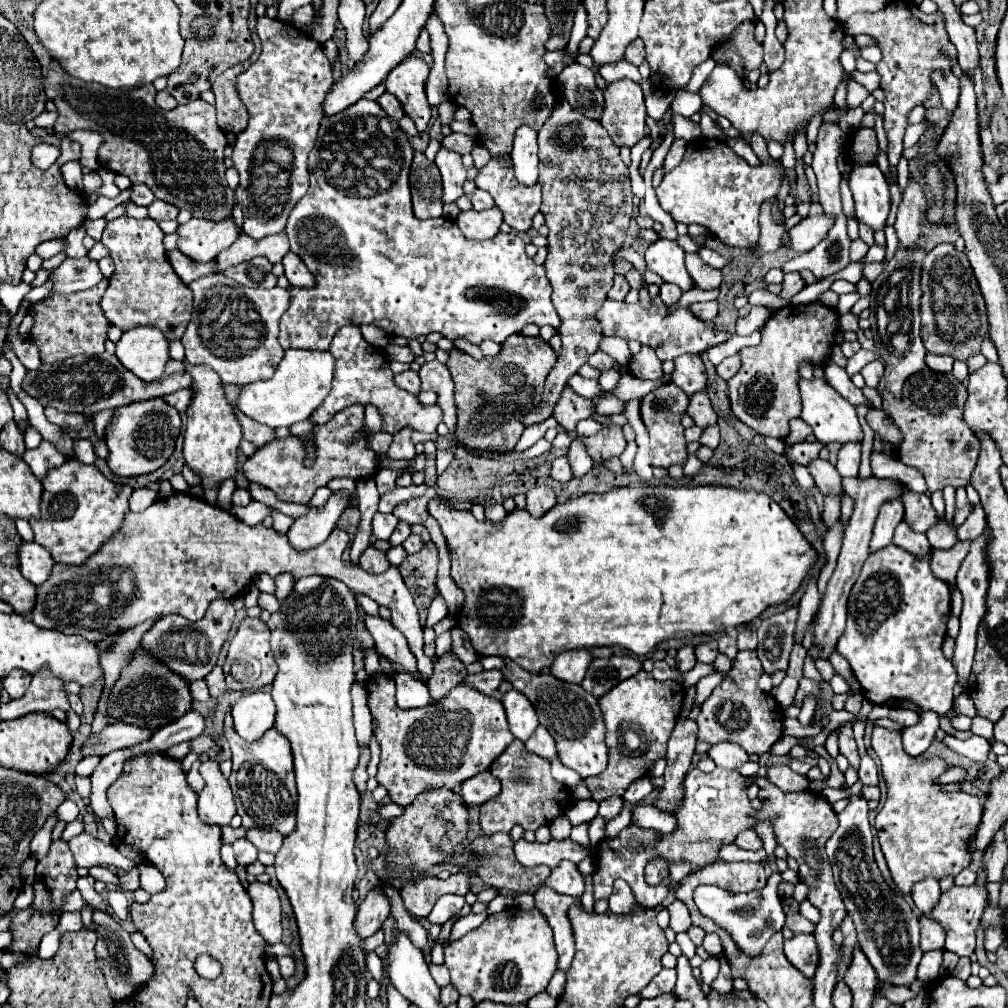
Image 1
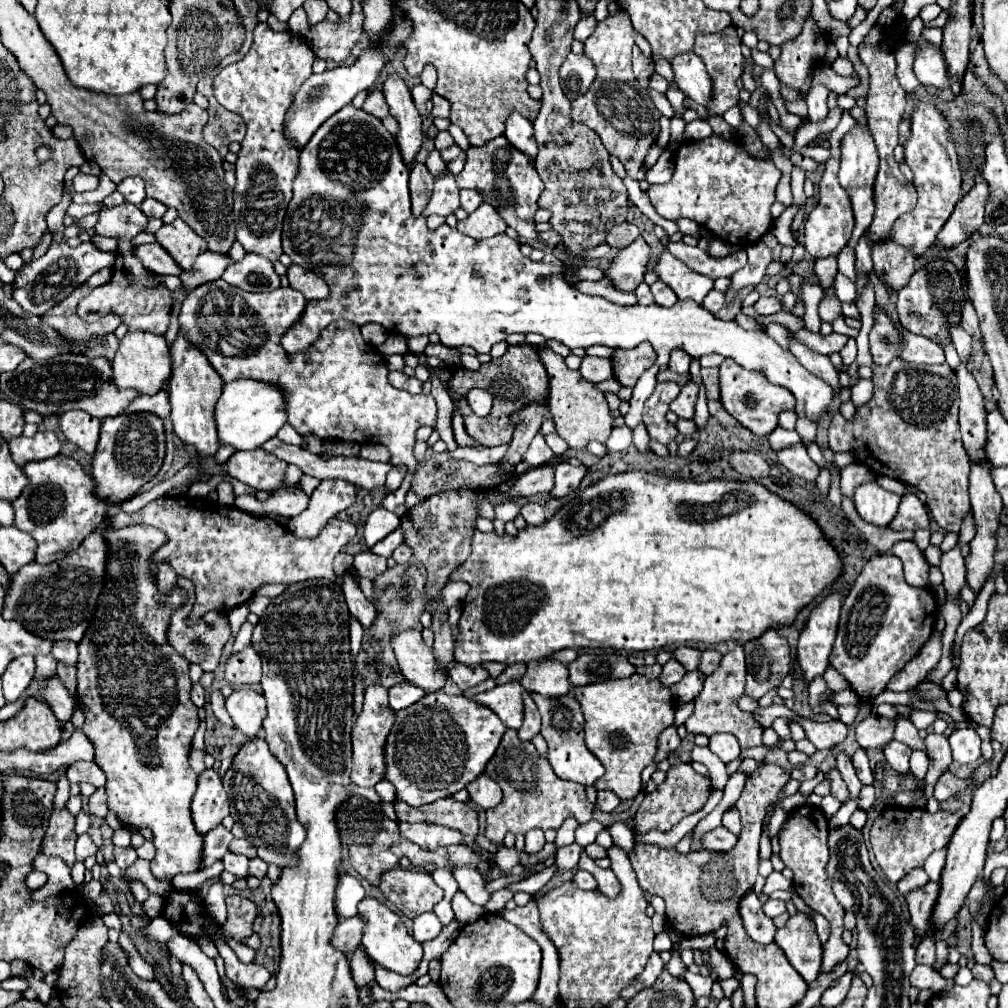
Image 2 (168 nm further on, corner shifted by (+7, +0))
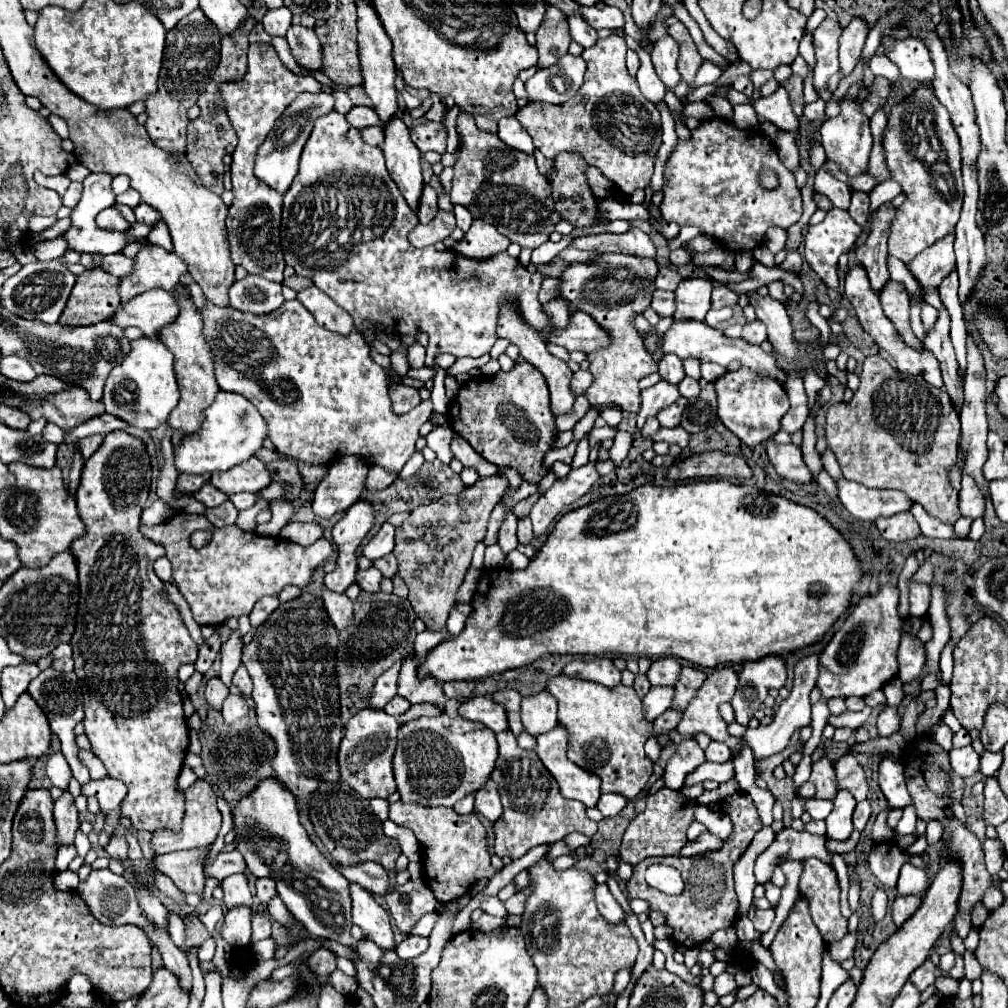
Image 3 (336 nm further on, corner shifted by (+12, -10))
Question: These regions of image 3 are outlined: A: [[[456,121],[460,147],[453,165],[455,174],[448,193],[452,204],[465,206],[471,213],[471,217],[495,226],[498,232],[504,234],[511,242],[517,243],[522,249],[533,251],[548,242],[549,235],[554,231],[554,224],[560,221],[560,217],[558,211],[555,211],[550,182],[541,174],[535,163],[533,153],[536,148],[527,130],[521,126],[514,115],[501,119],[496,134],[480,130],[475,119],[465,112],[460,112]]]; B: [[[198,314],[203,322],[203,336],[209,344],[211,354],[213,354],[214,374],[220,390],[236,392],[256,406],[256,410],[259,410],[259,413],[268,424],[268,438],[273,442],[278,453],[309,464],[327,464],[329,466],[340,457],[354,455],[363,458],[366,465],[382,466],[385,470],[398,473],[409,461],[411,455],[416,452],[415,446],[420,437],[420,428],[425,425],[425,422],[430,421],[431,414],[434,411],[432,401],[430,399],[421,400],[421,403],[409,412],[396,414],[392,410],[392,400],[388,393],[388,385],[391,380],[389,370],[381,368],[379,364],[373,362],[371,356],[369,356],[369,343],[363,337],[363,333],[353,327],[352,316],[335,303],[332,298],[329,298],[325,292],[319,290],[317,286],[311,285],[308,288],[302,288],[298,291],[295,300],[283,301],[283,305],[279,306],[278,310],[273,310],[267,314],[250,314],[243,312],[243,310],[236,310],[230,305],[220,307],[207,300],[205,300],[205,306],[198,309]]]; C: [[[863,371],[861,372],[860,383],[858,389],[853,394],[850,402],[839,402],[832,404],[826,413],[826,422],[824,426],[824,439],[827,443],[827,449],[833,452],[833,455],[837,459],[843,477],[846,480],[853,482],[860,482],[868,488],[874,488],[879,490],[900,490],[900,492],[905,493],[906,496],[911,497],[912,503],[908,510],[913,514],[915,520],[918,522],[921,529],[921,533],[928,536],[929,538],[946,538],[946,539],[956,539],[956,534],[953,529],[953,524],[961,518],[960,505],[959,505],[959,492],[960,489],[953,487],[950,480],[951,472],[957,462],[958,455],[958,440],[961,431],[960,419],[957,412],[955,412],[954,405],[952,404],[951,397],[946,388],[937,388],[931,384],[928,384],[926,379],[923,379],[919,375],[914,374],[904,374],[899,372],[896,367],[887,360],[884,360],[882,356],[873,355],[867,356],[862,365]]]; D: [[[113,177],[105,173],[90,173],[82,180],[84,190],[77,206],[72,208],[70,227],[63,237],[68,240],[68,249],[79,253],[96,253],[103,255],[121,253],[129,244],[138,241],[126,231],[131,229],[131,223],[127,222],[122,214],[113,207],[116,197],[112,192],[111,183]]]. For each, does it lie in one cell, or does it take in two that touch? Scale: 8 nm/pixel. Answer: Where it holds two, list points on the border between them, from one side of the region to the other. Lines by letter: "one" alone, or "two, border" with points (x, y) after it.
A: two, border (496, 132), (510, 147), (532, 155)
B: two, border (295, 299), (326, 329), (342, 334), (355, 330)
C: two, border (912, 501), (916, 501), (928, 513), (940, 521), (952, 524)
D: two, border (112, 207), (106, 207), (96, 217), (96, 221), (103, 229), (125, 233)

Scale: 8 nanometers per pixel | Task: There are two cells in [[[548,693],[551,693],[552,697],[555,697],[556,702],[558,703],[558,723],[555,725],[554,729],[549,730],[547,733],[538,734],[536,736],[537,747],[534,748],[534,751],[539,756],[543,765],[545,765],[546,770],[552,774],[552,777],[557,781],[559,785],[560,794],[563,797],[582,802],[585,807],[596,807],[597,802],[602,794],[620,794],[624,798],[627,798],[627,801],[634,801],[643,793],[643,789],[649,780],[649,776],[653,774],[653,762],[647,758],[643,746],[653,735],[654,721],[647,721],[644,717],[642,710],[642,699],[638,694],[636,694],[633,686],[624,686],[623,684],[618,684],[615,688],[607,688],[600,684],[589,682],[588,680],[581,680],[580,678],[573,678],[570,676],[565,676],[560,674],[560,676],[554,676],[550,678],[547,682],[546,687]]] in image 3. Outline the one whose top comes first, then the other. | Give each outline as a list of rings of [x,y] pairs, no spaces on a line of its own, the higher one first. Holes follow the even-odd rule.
[[[560,674],[547,682],[548,693],[558,703],[558,723],[568,730],[567,756],[576,766],[592,772],[601,781],[602,794],[620,794],[627,801],[634,801],[643,793],[643,789],[653,774],[653,762],[647,758],[643,746],[653,735],[654,721],[647,721],[642,710],[642,699],[633,686],[618,684],[607,688],[600,684]]]
[[[557,723],[554,729],[547,733],[538,734],[536,736],[537,747],[534,751],[539,756],[546,770],[552,774],[552,777],[559,785],[560,794],[563,797],[582,802],[585,807],[596,807],[599,798],[601,797],[600,787],[601,781],[595,774],[584,770],[583,767],[576,766],[567,756],[568,748],[568,730],[565,726]]]

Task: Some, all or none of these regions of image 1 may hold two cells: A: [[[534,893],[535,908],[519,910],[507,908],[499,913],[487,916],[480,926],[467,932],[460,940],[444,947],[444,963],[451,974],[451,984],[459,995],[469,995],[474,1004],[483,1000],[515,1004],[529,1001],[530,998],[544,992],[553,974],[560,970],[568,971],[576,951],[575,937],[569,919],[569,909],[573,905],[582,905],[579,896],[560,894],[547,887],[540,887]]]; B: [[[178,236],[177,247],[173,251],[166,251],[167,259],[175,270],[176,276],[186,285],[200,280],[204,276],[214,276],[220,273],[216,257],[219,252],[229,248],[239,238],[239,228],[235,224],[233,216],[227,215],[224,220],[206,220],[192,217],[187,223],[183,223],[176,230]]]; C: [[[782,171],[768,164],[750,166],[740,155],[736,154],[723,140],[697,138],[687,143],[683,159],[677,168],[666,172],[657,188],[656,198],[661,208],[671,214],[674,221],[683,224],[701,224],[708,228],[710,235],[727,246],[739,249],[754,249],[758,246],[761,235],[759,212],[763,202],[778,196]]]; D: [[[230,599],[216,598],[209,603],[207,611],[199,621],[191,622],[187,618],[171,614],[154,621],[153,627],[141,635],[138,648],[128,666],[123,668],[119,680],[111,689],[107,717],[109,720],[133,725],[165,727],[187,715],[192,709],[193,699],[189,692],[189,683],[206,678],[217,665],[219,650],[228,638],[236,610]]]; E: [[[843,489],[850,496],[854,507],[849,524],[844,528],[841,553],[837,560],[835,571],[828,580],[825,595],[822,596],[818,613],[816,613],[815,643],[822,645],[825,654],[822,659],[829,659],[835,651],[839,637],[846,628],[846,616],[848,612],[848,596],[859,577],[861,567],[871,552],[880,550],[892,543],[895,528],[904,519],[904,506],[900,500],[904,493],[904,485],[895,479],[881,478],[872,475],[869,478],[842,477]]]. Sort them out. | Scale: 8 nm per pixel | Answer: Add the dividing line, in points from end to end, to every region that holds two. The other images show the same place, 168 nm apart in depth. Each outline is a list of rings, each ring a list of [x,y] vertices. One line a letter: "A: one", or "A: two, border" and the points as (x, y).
A: two, border (535, 907), (546, 918), (551, 929), (551, 938), (557, 954), (558, 968)
B: two, border (177, 249), (196, 261), (204, 262), (215, 259)
C: one
D: two, border (138, 648), (143, 649), (188, 683)
E: two, border (899, 499), (887, 501), (878, 510), (869, 541), (869, 549), (871, 551)

